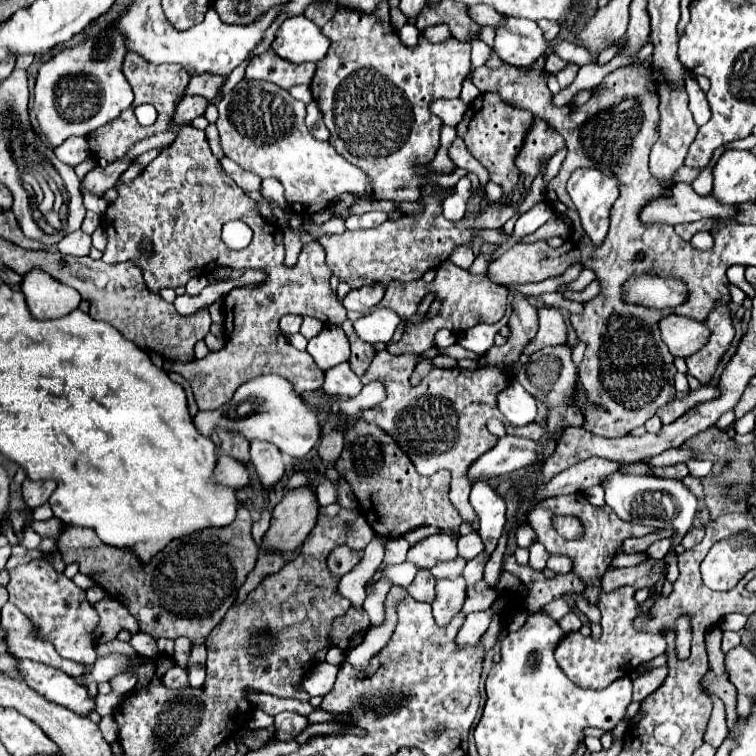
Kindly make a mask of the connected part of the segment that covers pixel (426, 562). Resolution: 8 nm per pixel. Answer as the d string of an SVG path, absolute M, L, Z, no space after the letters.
M431 534L407 552L407 562L413 562L421 570L431 570L435 564L453 558L457 558L457 540L451 534Z

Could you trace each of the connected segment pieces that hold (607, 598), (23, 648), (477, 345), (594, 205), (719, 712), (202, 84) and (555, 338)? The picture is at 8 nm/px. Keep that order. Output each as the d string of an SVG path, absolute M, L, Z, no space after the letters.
M619 588L615 592L601 592L599 596L599 610L603 614L601 618L601 640L583 638L581 632L565 634L559 642L559 650L555 650L555 660L561 666L561 670L581 688L589 686L609 686L613 680L629 676L641 662L653 660L655 656L661 656L665 652L665 640L659 634L645 634L637 632L633 628L633 618L637 612L637 602L633 598L633 588Z
M7 602L1 608L1 626L5 628L5 644L11 654L53 666L73 678L79 678L83 674L83 666L79 666L73 660L61 658L55 652L53 644L47 644L35 636L31 622L19 612L19 608L15 604Z
M508 294L507 312L499 322L492 325L481 323L469 328L465 332L462 332L464 335L459 336L458 343L464 348L473 351L480 356L484 355L494 345L494 337L498 330L504 325L507 325L509 312L511 312L512 300L513 296Z
M579 168L567 182L567 192L581 216L585 232L601 244L609 228L609 210L619 196L617 182L595 168Z
M705 692L705 694L713 702L713 714L711 714L711 720L709 720L709 726L707 726L707 732L705 732L705 742L719 748L723 738L729 734L727 726L725 726L725 708L723 708L723 702L719 700L719 696L713 696L711 692Z
M197 74L191 78L185 94L197 94L197 96L205 96L207 100L213 100L219 92L219 88L225 84L227 78L223 76L211 76L211 74Z
M537 308L537 316L539 316L539 332L537 336L523 348L525 356L531 356L531 352L537 352L539 348L545 346L555 346L555 344L563 344L567 342L567 328L563 322L563 316L557 308Z

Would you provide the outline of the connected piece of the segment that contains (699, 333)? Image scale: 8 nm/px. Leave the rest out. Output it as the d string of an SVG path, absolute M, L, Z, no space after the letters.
M669 314L659 320L659 332L661 340L669 346L669 352L673 356L691 356L691 352L697 352L707 342L707 328L703 322Z

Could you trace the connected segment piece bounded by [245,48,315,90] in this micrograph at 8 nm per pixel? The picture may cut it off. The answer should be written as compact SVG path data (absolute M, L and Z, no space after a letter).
M271 48L259 56L253 56L245 70L245 78L267 80L285 90L289 90L295 84L309 84L313 74L315 74L313 62L293 64L293 62L281 60Z

